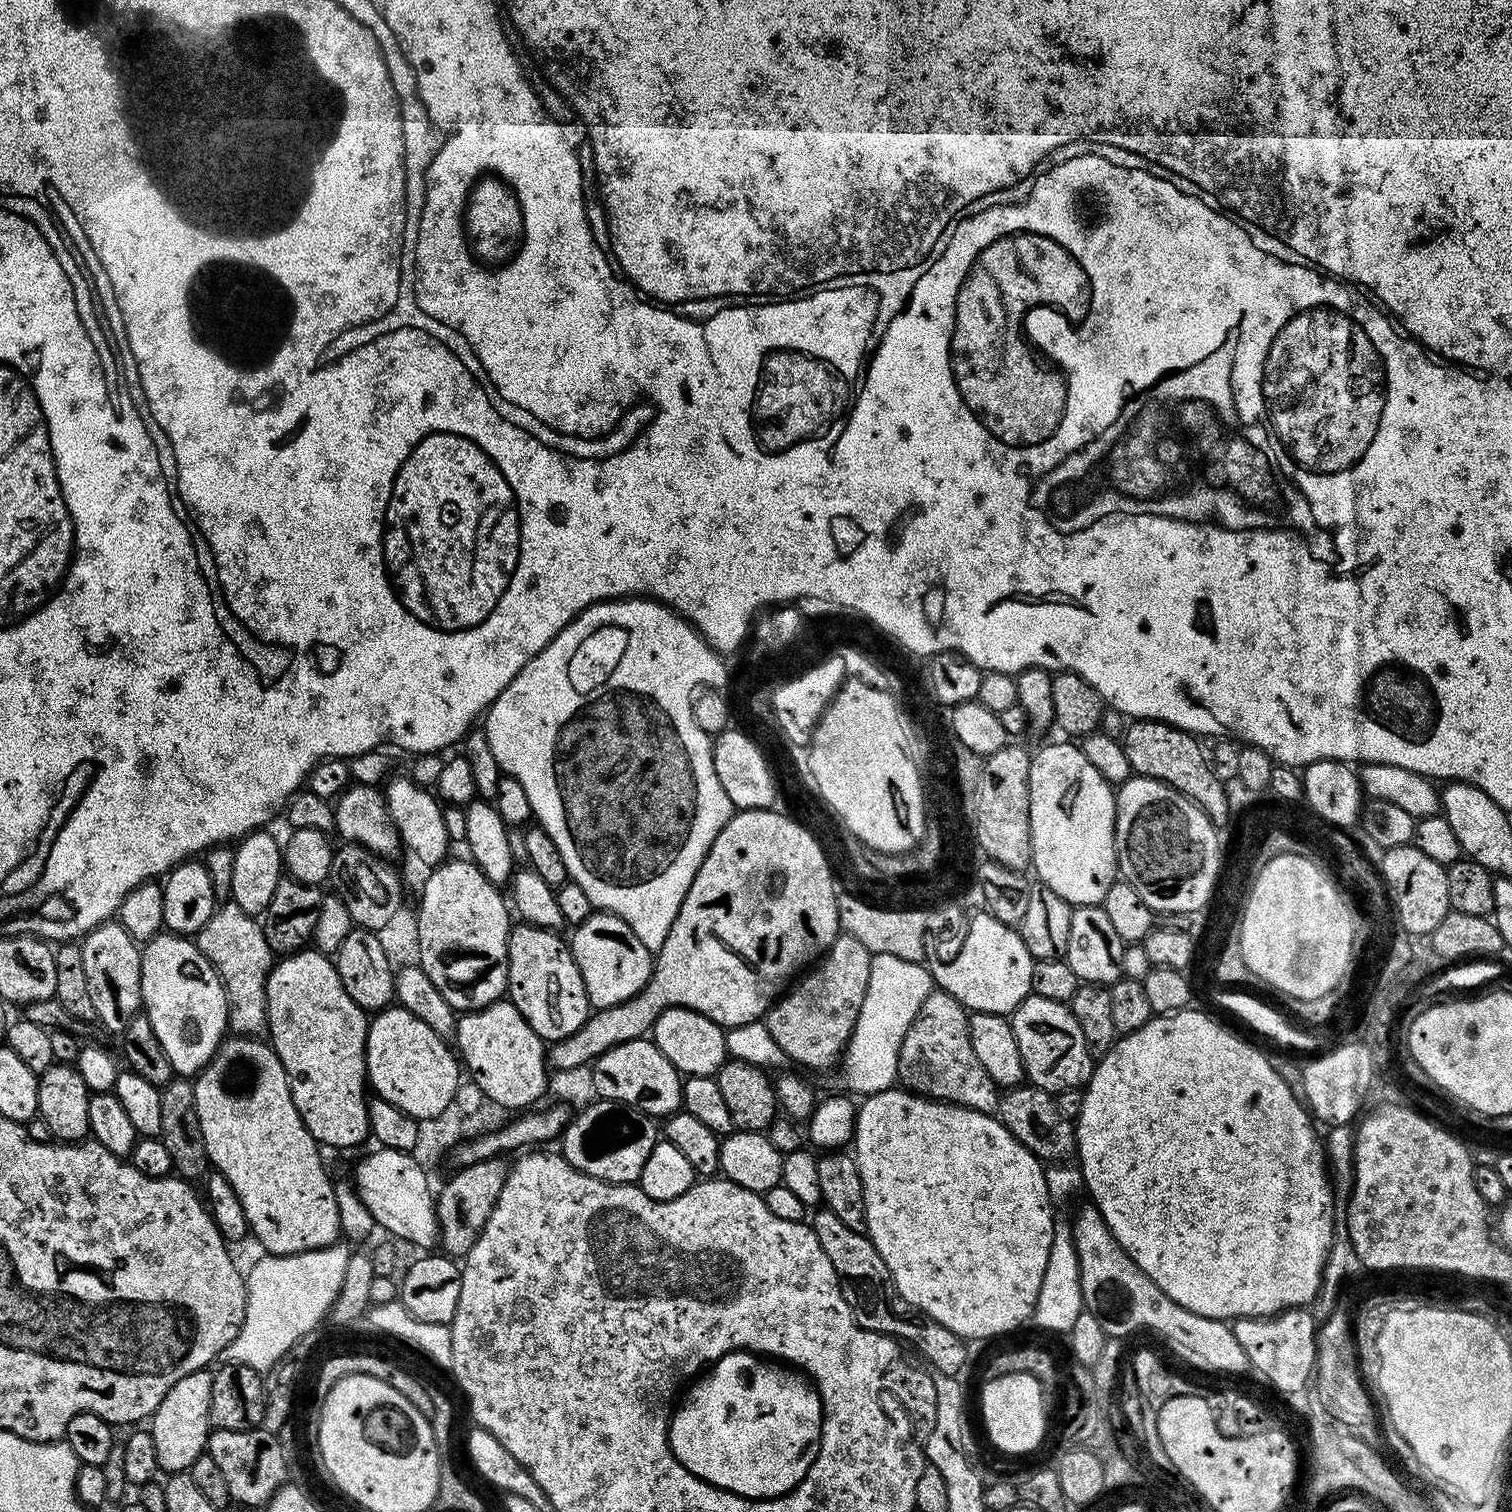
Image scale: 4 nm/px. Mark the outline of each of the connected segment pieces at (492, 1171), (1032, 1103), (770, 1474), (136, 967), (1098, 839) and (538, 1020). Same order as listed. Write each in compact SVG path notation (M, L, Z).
M503 1159L483 1160L474 1166L466 1166L465 1168L453 1171L452 1177L444 1184L444 1189L439 1189L436 1201L436 1221L440 1227L438 1244L441 1249L449 1257L463 1258L467 1256L468 1251L474 1246L474 1242L478 1242L478 1234L482 1234L482 1230L486 1226L486 1218L490 1218L490 1210L494 1210L494 1202L498 1202L498 1194L502 1194L502 1186L508 1177L509 1165L503 1164Z
M1027 1082L1009 1088L1001 1095L998 1119L1004 1123L1006 1130L1010 1130L1010 1134L1014 1134L1014 1138L1018 1138L1018 1142L1022 1142L1022 1146L1026 1146L1026 1150L1033 1152L1041 1162L1064 1162L1069 1159L1068 1155L1071 1157L1076 1151L1075 1123L1059 1109L1056 1096L1041 1088L1033 1088Z
M740 1351L731 1352L711 1365L710 1371L701 1375L685 1391L684 1399L676 1405L668 1422L668 1445L674 1458L684 1460L684 1464L688 1464L692 1472L700 1472L700 1476L708 1476L708 1480L716 1480L716 1484L724 1484L724 1488L736 1488L736 1492L748 1492L748 1496L772 1496L772 1492L784 1492L788 1484L796 1484L796 1480L800 1480L800 1476L814 1462L820 1449L823 1416L823 1406L815 1387L807 1379L797 1378L792 1373L791 1367L776 1372L776 1368L764 1368L764 1364L756 1364L756 1360L748 1360L748 1356L742 1355Z
M119 919L107 920L87 932L79 941L82 963L90 999L96 1011L96 1020L104 1023L110 1031L123 1034L135 1016L141 1015L142 998L142 951L141 945L122 927Z
M1064 742L1068 744L1048 744L1040 753L1032 756L1032 765L1030 766L1030 778L1028 785L1030 786L1030 838L1032 839L1032 862L1031 867L1036 868L1039 883L1045 884L1050 890L1054 890L1054 894L1058 894L1062 899L1073 906L1082 904L1103 905L1106 898L1106 890L1110 890L1110 886L1115 884L1118 879L1118 865L1116 863L1116 794L1113 785L1109 784L1106 778L1102 778L1102 774L1098 774L1098 770L1094 770L1094 766L1090 766L1090 762L1086 758L1083 747L1074 745L1072 742Z
M523 922L513 927L508 937L508 991L510 1002L526 1018L526 1022L539 1034L545 1042L555 1042L570 1038L587 1022L590 1015L590 1005L586 986L582 982L582 974L572 957L572 950L567 939L560 937L551 928L535 928L532 924Z

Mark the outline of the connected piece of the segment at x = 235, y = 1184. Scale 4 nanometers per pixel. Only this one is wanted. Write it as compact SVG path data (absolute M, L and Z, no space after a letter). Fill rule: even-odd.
M229 1035L221 1044L220 1049L213 1054L211 1062L195 1077L194 1085L193 1094L196 1099L197 1118L201 1126L202 1138L205 1140L205 1150L211 1167L222 1173L226 1182L230 1182L234 1194L238 1194L238 1202L242 1202L242 1210L248 1219L251 1235L253 1237L256 1235L257 1242L264 1247L263 1251L273 1256L288 1256L335 1245L342 1236L338 1202L336 1201L337 1185L332 1184L327 1170L324 1169L324 1160L320 1157L321 1145L310 1134L310 1130L306 1130L306 1126L294 1106L294 1098L290 1094L290 1086L288 1085L288 1075L271 1043L251 1036Z

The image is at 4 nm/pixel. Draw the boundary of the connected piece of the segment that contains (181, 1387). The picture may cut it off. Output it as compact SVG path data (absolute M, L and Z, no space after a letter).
M201 1370L194 1374L186 1374L186 1378L181 1378L171 1388L158 1410L152 1413L150 1431L154 1438L154 1446L158 1450L161 1473L188 1472L194 1461L205 1455L210 1431L208 1411L211 1385L211 1371Z

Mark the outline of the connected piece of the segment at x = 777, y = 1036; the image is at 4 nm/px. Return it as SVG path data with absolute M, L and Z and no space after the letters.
M841 934L830 945L819 963L807 974L801 975L768 1009L766 1023L770 1038L778 1042L778 1046L789 1061L794 1060L798 1064L805 1064L808 1068L828 1068L843 1057L850 1034L858 1022L858 1014L862 1010L862 998L866 998L866 982L870 982L872 958L873 953L868 952L866 946L858 942L858 938Z

